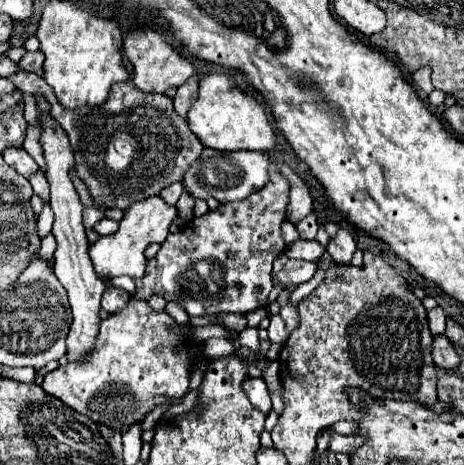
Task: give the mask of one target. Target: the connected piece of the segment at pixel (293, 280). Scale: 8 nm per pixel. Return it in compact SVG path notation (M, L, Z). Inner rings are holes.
M289 260L289 262L285 264L285 268L273 276L273 282L277 280L277 282L281 282L285 288L289 288L289 286L299 286L299 284L311 280L313 274L315 274L315 270L317 270L317 262Z

